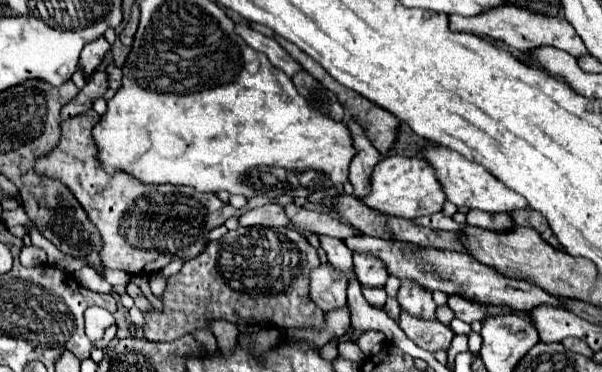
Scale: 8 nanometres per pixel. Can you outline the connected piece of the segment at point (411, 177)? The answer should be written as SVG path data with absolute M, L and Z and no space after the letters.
M400 155L384 157L378 161L370 177L370 195L364 199L368 207L380 213L406 217L406 219L438 213L442 211L444 201L446 195L440 181L436 181L436 173L432 165L428 165L428 161L422 157L400 157Z

